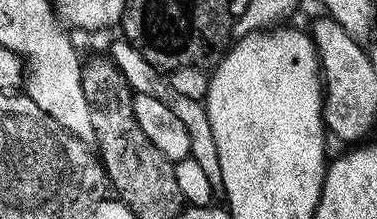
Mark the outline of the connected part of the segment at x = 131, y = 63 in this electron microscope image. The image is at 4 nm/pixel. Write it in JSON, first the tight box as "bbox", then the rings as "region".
{"bbox":[109,39,222,191],"region":[[[117,39],[110,45],[109,60],[114,62],[114,66],[124,75],[124,79],[130,84],[131,90],[140,95],[152,95],[152,99],[160,99],[160,103],[164,103],[164,107],[176,115],[176,119],[180,119],[180,124],[187,131],[188,147],[190,148],[189,160],[196,163],[199,174],[204,178],[204,185],[207,190],[216,191],[222,189],[222,172],[220,171],[220,151],[216,151],[216,139],[212,136],[212,127],[208,123],[206,115],[206,106],[201,100],[198,101],[194,97],[189,97],[186,93],[181,93],[178,89],[173,89],[168,82],[165,81],[163,74],[152,63],[148,63],[148,59],[144,59],[144,55],[140,55],[140,51],[136,51],[136,47],[132,47],[132,43],[125,39]]]}

